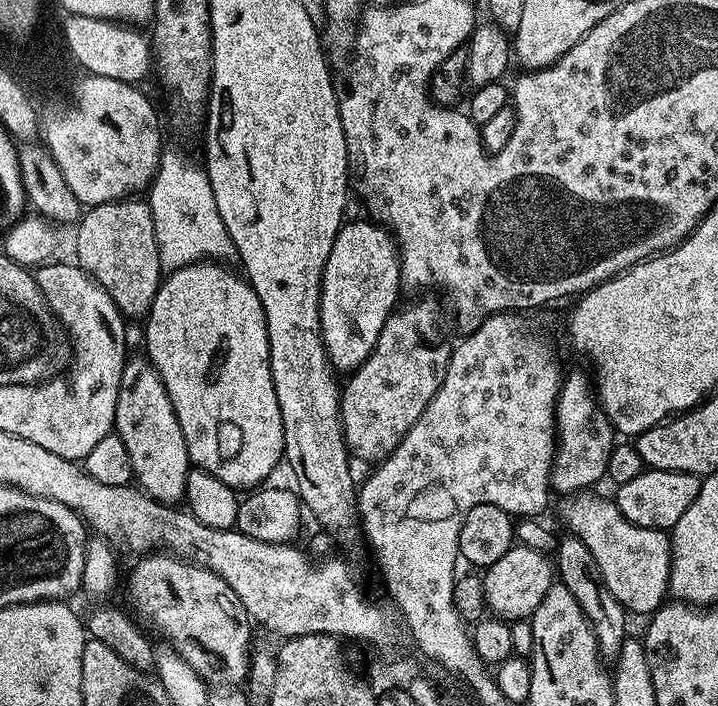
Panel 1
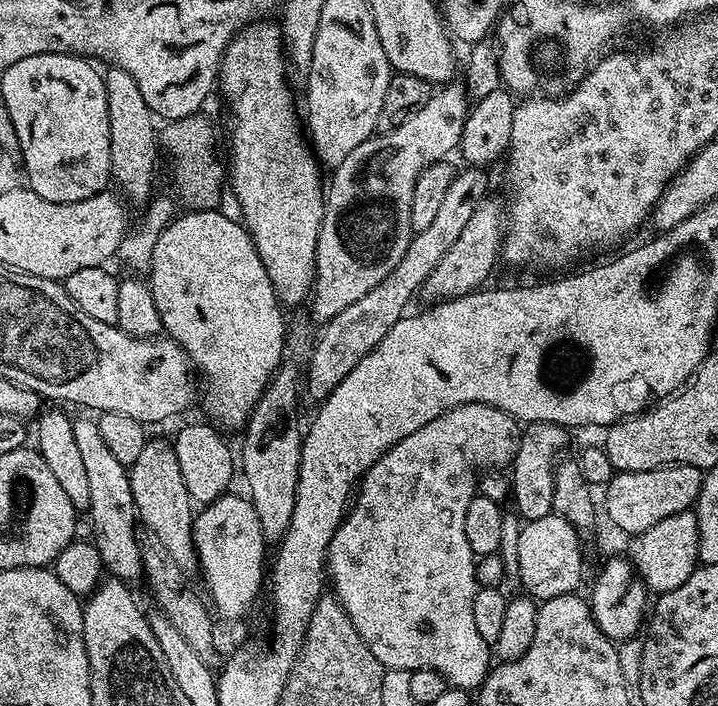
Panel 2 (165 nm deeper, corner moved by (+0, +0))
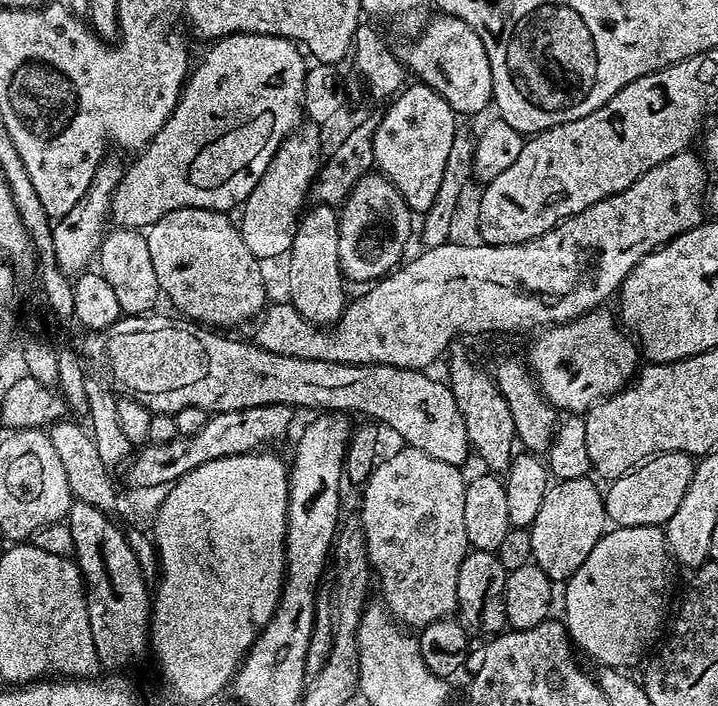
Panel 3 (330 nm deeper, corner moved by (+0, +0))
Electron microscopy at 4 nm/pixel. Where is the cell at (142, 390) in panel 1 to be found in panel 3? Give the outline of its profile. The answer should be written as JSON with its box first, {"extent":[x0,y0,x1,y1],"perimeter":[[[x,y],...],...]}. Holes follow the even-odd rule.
{"extent":[98,227,162,316],"perimeter":[[[113,227],[102,240],[98,253],[98,271],[114,286],[114,295],[124,316],[143,316],[151,313],[156,299],[162,293],[158,286],[158,274],[154,274],[154,262],[150,258],[148,237],[135,228]]]}

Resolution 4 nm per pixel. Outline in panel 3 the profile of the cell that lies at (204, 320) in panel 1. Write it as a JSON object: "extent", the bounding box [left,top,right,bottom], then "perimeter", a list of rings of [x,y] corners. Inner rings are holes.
{"extent":[146,208,265,330],"perimeter":[[[179,208],[173,212],[167,212],[162,218],[158,218],[158,222],[154,222],[151,228],[147,229],[146,235],[148,237],[148,245],[150,246],[150,258],[154,262],[154,274],[158,274],[158,286],[161,293],[166,297],[166,300],[168,296],[169,302],[177,308],[175,311],[181,317],[187,318],[189,321],[201,326],[215,326],[220,330],[232,330],[228,328],[242,323],[243,320],[249,320],[249,322],[255,321],[265,311],[264,272],[260,269],[263,268],[261,261],[256,260],[254,254],[250,254],[250,249],[246,246],[246,242],[242,242],[242,234],[231,215],[223,212],[215,212],[214,210],[206,210],[205,208]]]}

